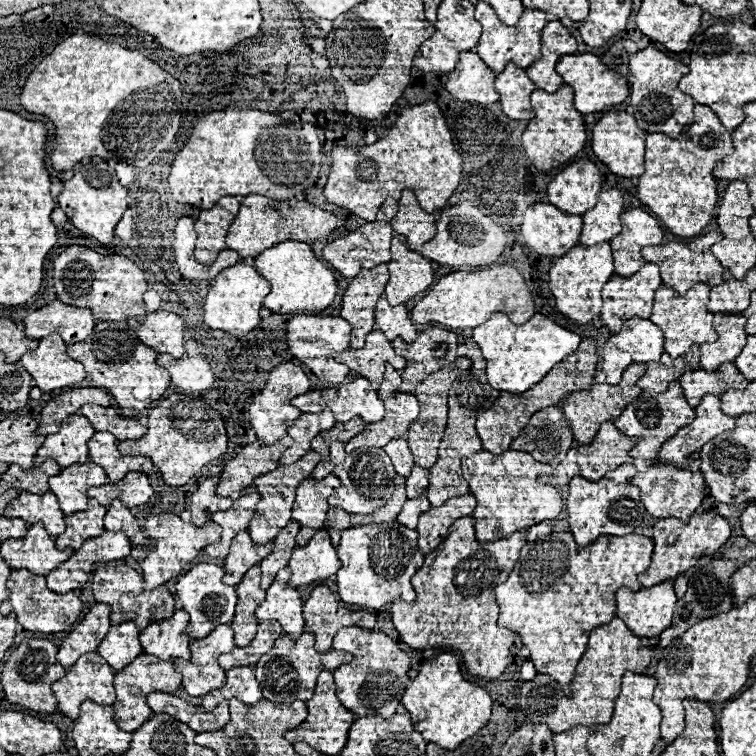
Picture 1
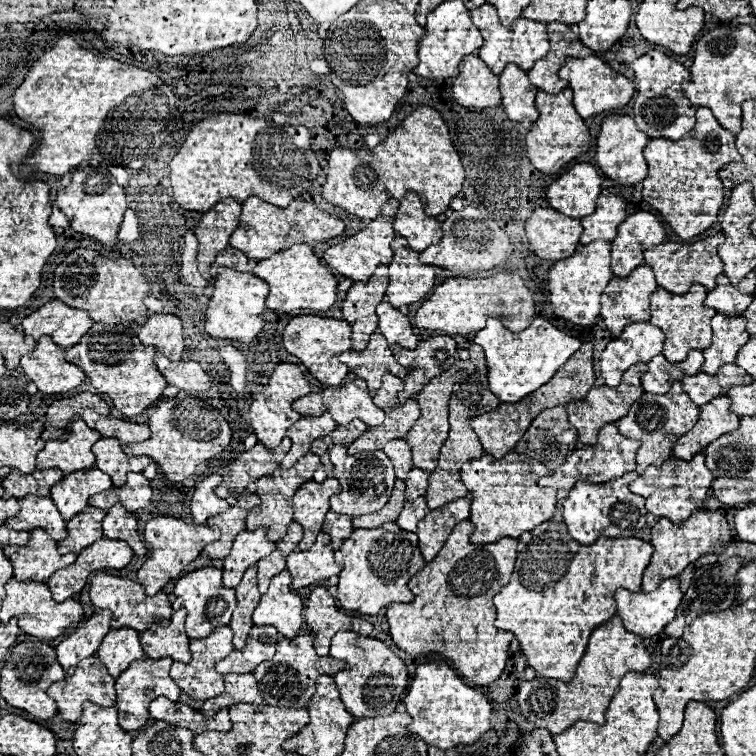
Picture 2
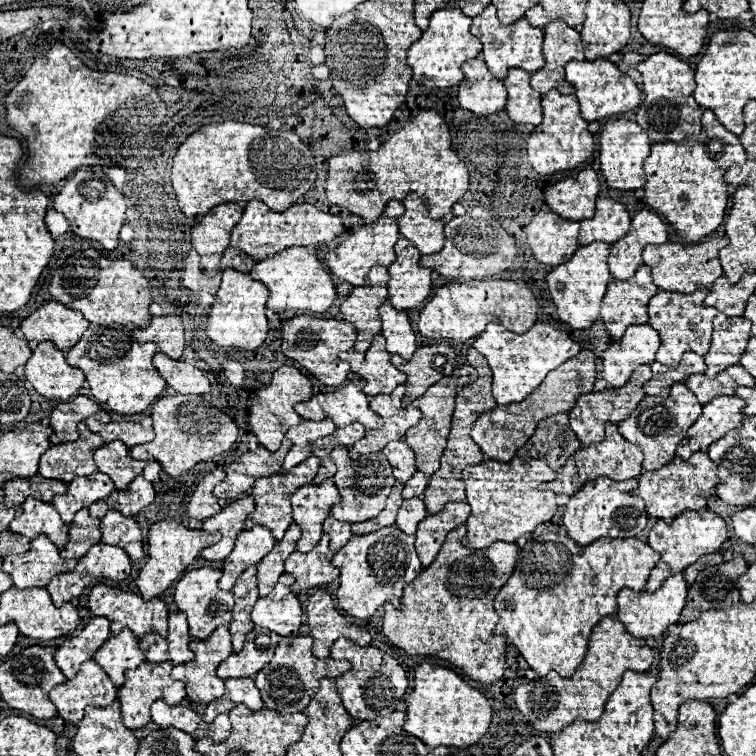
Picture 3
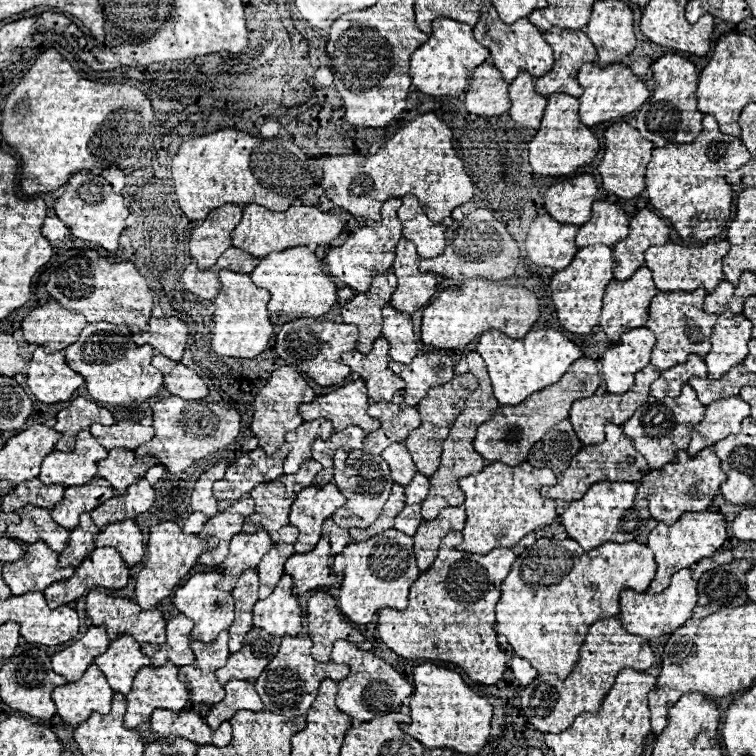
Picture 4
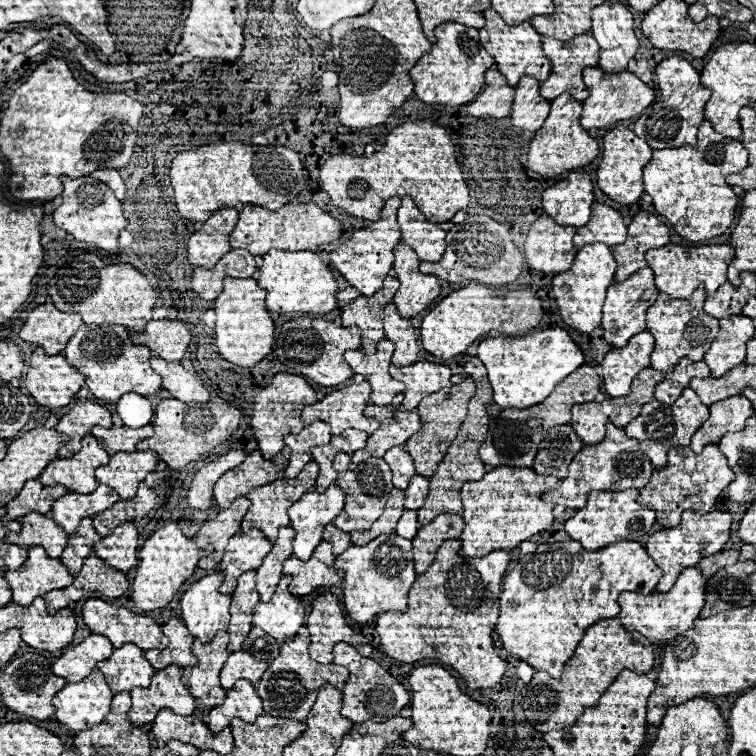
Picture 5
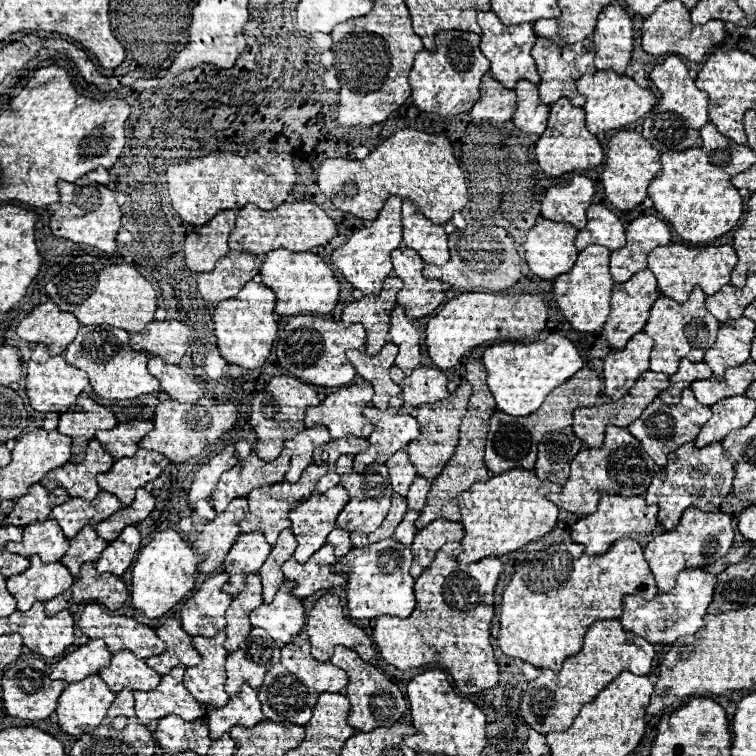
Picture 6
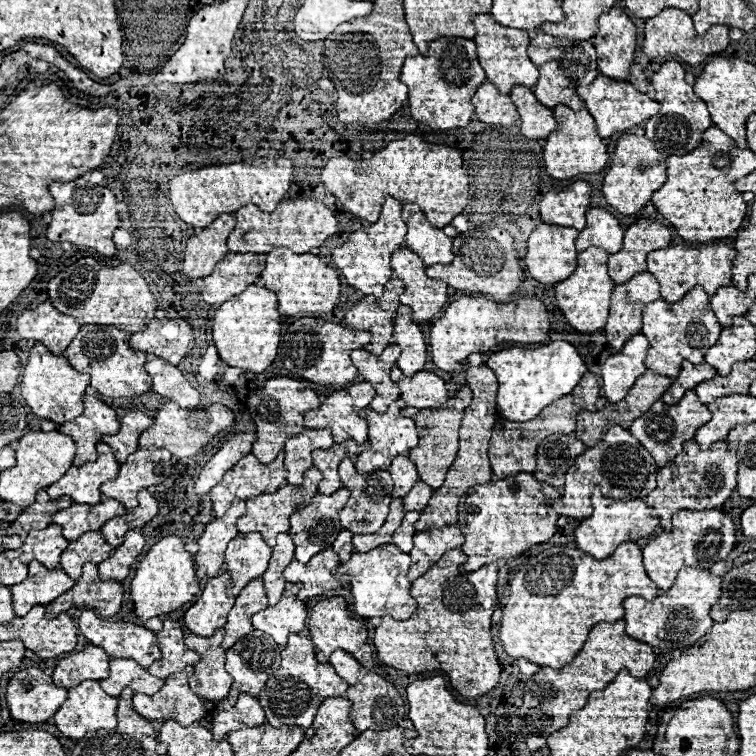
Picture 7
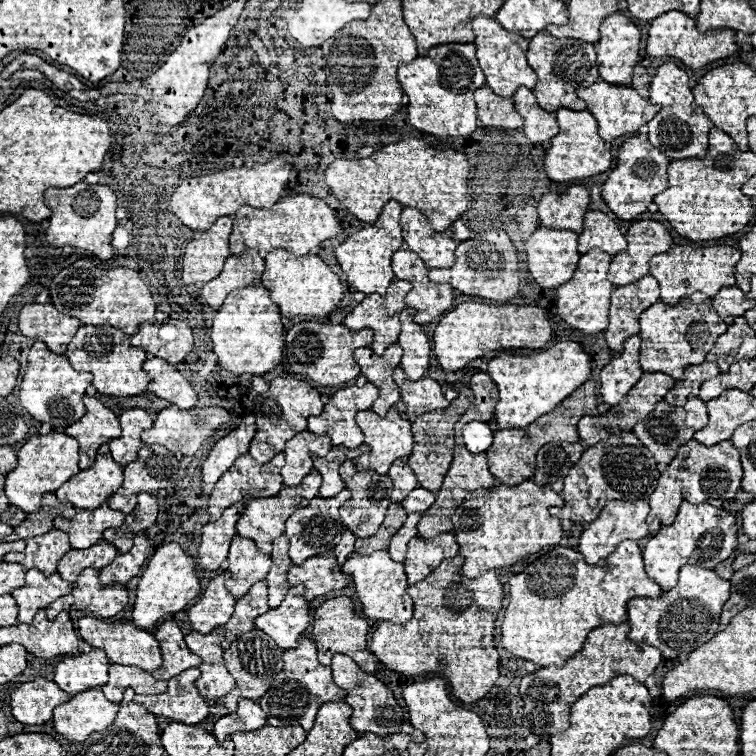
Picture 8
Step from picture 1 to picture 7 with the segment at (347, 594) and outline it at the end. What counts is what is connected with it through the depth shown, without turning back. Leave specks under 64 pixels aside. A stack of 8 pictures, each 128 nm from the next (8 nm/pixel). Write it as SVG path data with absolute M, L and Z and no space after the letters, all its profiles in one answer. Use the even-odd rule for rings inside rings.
M394 544L378 546L370 552L354 552L346 564L338 566L338 574L348 574L354 596L354 612L362 618L392 616L394 620L408 620L416 610L416 600L410 596L410 582L406 578L410 556L400 552Z

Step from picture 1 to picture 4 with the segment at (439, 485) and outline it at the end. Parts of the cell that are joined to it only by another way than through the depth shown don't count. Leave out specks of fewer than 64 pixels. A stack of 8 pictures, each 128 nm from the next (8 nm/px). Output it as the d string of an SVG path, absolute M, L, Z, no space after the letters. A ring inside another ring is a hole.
M430 488L426 500L422 502L422 518L432 520L440 514L440 510L448 506L462 506L464 494L460 488Z

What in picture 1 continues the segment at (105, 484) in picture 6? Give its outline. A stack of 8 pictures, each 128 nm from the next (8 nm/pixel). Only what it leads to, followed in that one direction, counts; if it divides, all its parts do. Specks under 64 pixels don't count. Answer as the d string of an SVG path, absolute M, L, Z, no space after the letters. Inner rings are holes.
M96 432L88 442L90 462L102 466L112 484L122 480L128 472L140 472L142 464L148 460L146 456L124 456L116 446L118 440L110 432Z

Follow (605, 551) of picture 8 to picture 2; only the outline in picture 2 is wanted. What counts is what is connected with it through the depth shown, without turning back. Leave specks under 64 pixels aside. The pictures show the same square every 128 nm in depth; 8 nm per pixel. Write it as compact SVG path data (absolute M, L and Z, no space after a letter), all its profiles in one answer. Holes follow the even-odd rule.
M628 472L622 478L592 484L586 480L578 480L576 486L568 492L564 500L564 522L568 526L568 534L582 546L594 544L600 536L604 538L630 538L646 526L646 508L644 498L636 496L628 490L628 484L636 480L636 472Z

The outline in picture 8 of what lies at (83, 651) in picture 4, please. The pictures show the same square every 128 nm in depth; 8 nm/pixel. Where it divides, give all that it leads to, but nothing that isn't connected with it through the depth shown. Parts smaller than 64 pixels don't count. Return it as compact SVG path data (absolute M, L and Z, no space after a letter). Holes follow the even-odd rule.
M92 648L88 654L58 662L54 682L70 696L86 692L88 688L102 688L108 682L108 666L110 662L106 654Z

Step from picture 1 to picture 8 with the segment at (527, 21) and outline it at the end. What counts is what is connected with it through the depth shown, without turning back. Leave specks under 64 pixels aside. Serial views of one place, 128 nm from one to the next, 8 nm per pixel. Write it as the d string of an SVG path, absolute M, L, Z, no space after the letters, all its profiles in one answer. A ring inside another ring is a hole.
M478 16L472 20L472 28L476 34L474 46L476 46L476 56L480 62L480 68L486 74L486 84L504 98L512 98L516 88L526 86L532 88L536 84L536 72L528 66L526 62L526 52L528 52L528 42L522 36L516 36L514 32L504 30L500 24L496 24L494 18L484 18Z

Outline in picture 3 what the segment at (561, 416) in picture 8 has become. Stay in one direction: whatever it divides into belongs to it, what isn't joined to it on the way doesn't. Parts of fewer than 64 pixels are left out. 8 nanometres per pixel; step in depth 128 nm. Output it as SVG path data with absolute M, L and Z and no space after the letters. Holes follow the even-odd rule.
M582 350L576 358L564 362L560 368L552 370L546 376L544 384L540 384L540 388L536 388L536 392L532 392L520 404L510 404L510 406L496 408L492 412L482 414L472 428L472 440L480 446L480 450L488 458L512 460L512 456L516 456L516 450L522 448L532 438L540 420L560 414L560 412L570 412L574 408L578 396L592 392L594 382L596 382L596 366L594 364L596 364L594 352Z

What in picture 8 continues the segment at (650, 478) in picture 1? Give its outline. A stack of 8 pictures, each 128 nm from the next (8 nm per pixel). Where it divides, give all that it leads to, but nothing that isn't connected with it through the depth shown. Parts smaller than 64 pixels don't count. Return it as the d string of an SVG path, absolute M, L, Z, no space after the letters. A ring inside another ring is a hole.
M690 440L678 450L678 456L668 464L668 470L662 472L658 488L650 496L652 508L650 514L658 518L664 526L668 526L674 522L676 512L684 500L692 504L712 504L722 508L722 504L732 500L740 490L740 480L742 480L740 450L734 448L732 442L702 446L700 442Z

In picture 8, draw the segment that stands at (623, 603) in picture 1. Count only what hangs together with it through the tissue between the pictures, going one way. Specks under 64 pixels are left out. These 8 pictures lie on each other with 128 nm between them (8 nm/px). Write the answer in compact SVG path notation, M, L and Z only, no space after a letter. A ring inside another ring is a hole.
M682 566L678 584L664 592L660 598L634 598L628 602L628 624L630 634L628 640L632 642L644 642L650 646L656 646L664 658L676 658L680 652L694 652L700 648L700 644L712 640L716 632L720 632L720 608L728 602L730 596L730 582L722 580L714 570L706 570L700 566Z

